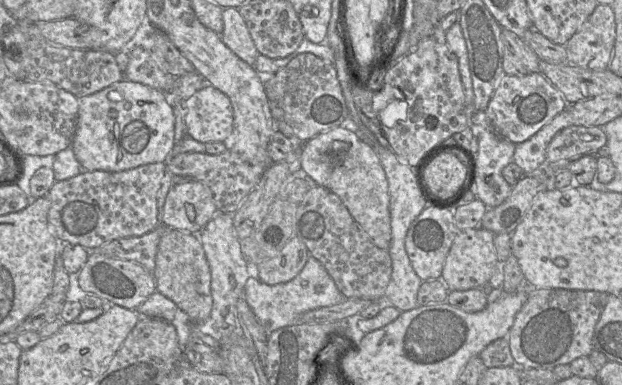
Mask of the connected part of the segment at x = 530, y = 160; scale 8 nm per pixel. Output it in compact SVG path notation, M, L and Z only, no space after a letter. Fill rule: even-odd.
M566 108L524 142L516 144L513 162L526 174L537 170L546 160L546 150L552 138L561 130L571 126L571 115Z

